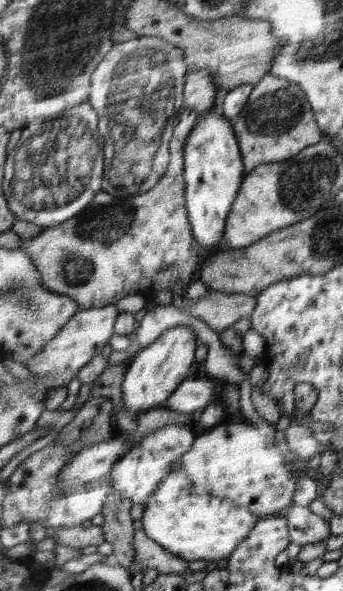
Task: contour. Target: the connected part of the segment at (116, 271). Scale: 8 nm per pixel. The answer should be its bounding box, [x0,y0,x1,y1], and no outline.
[19,108,199,310]

